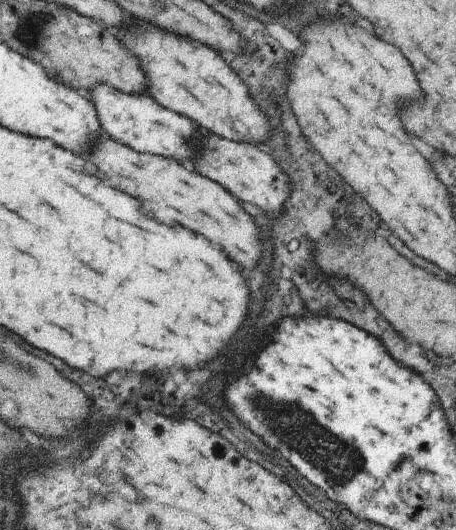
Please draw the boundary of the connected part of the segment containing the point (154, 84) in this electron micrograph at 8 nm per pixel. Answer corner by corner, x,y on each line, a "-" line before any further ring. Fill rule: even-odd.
134,25
132,29
120,29
118,35
120,35
123,46
139,60
140,67
144,71
148,71
146,73
148,79
146,93
155,99
156,103
193,120
202,131
208,134
216,134
221,138
237,142
250,142
255,146
266,138
268,135
266,117
250,101
252,95
246,93
244,83
232,73
231,69
228,69
226,62
222,61
222,58
212,48
200,45
196,41
190,41
188,37
180,37
180,35
172,35
168,31
162,31
160,27
146,29
142,25

